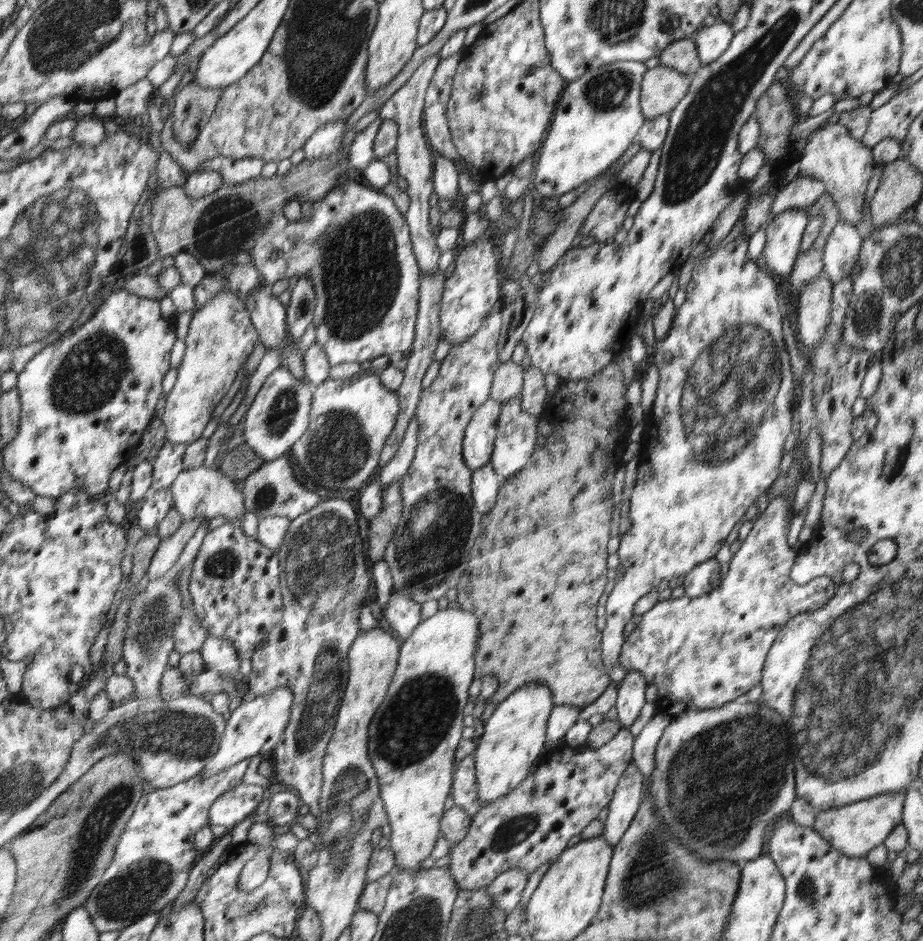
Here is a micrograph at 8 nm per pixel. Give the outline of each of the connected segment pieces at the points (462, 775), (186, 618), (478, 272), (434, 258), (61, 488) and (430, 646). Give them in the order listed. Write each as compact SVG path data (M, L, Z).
M470 753L458 765L455 786L452 787L452 800L470 817L483 807L483 802L478 798L476 784L475 756Z
M194 606L184 609L180 613L178 621L176 621L173 637L176 640L174 650L181 655L195 650L200 651L203 648L205 640L208 639L208 632L207 629L200 625Z
M488 236L478 238L467 245L459 241L455 251L456 267L452 275L445 280L439 304L440 341L450 343L452 347L471 339L500 298L498 266L496 266L496 256L492 254L492 244L488 242Z
M436 55L426 58L423 64L410 76L403 88L400 88L382 106L379 117L383 121L392 120L399 126L398 146L394 152L397 154L398 172L401 178L408 182L406 192L410 197L410 208L407 212L407 223L411 228L412 240L415 245L415 253L419 259L420 268L425 275L431 275L439 270L440 249L436 245L436 238L429 223L429 211L431 210L429 199L433 192L433 154L428 145L423 131L424 100L432 75L438 67L439 59Z
M120 288L114 290L112 294L106 297L106 300L102 301L102 304L88 321L84 322L76 330L68 333L68 336L64 336L59 343L53 343L36 354L31 362L18 374L16 388L18 389L21 406L21 419L16 436L1 450L3 465L10 472L11 477L16 482L29 486L40 496L57 499L68 491L82 489L89 497L94 497L95 499L104 497L106 490L109 490L111 472L114 472L124 462L124 458L116 458L116 456L130 454L130 450L134 450L140 444L140 438L142 438L144 430L152 422L152 416L154 416L154 410L156 410L156 402L158 402L160 392L162 392L164 374L170 370L168 363L174 340L166 340L168 332L170 332L170 324L160 316L160 304L156 302L156 299L136 296L125 290L125 288Z
M440 610L428 620L420 622L404 641L399 668L392 676L388 695L369 724L369 756L379 773L382 797L392 827L388 847L394 851L394 868L399 871L420 870L422 862L430 856L434 842L440 836L440 820L445 813L442 810L452 784L454 752L462 740L462 710L468 702L468 686L474 678L476 642L478 620L472 612Z

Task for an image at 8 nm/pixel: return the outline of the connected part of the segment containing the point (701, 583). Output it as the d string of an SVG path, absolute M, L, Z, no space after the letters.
M708 559L698 564L684 578L685 595L689 598L699 598L710 591L718 589L721 584L720 567L717 559Z

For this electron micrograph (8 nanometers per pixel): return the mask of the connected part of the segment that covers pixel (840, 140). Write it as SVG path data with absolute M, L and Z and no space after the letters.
M835 120L829 121L824 128L811 134L798 159L800 175L820 179L825 184L825 192L839 208L841 220L852 223L863 235L870 234L873 227L870 217L863 216L863 207L868 192L867 186L877 161L872 149L850 137L848 128Z

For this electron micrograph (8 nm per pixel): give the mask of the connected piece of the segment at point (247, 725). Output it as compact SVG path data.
M290 688L274 689L272 693L264 696L250 697L242 701L233 711L229 711L218 750L198 775L201 775L201 778L212 778L241 760L250 759L258 754L267 756L286 730L294 698L295 695Z

